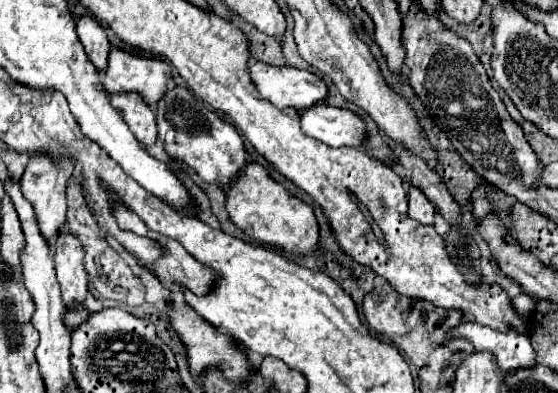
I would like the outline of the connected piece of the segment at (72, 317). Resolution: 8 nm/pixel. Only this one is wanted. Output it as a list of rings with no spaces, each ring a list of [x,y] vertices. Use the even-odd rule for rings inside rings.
[[[79,307],[79,309],[67,309],[65,313],[65,319],[67,319],[67,327],[71,327],[71,331],[75,327],[79,327],[79,323],[83,323],[83,319],[87,319],[89,311],[85,307]]]

